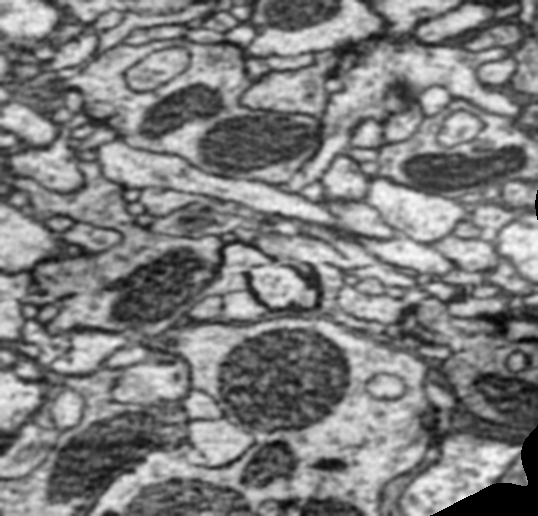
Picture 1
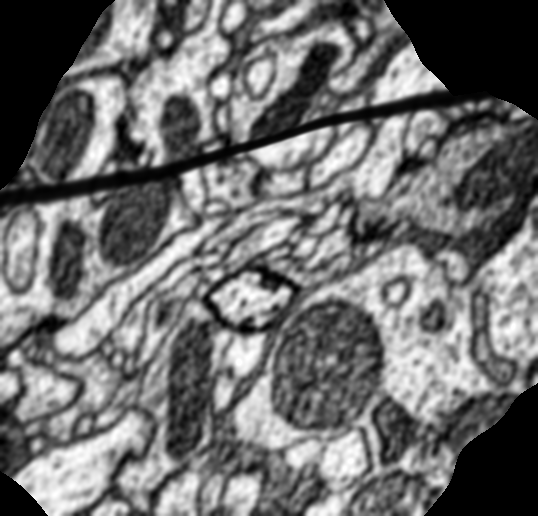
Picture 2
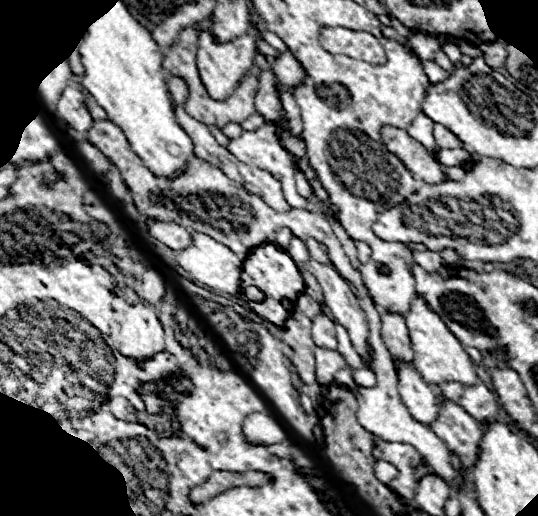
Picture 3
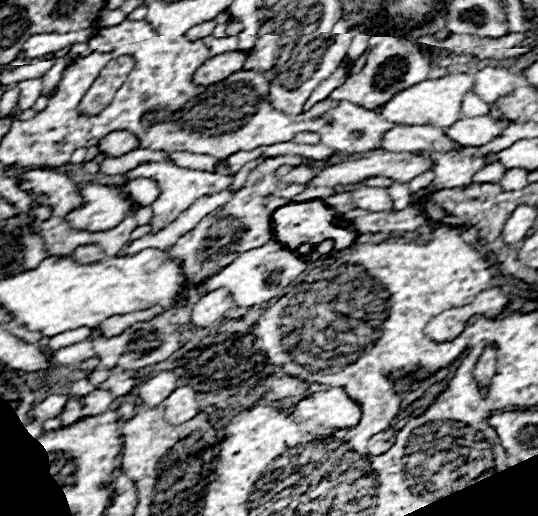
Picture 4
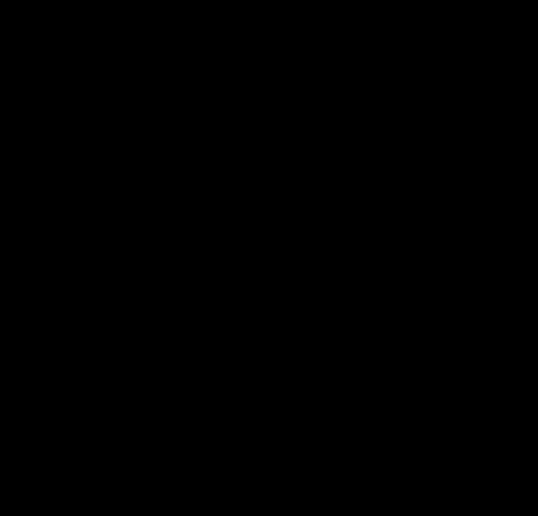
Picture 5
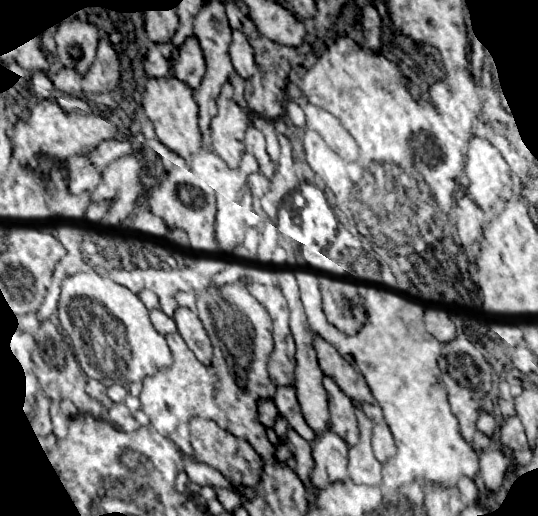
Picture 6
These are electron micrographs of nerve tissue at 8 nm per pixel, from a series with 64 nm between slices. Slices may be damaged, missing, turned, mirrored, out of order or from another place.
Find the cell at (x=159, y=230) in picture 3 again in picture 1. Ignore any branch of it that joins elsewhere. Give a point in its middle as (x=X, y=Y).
(x=211, y=307)

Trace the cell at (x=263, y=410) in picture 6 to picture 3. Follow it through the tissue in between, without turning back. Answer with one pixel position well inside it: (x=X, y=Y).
(x=286, y=67)

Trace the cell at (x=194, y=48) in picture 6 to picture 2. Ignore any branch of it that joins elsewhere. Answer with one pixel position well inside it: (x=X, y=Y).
(x=343, y=155)

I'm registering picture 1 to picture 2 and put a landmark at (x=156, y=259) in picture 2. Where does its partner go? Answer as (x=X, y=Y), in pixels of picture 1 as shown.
(x=231, y=183)

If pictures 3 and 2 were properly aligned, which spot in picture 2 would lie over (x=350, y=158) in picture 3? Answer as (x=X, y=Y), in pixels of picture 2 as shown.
(x=127, y=234)

